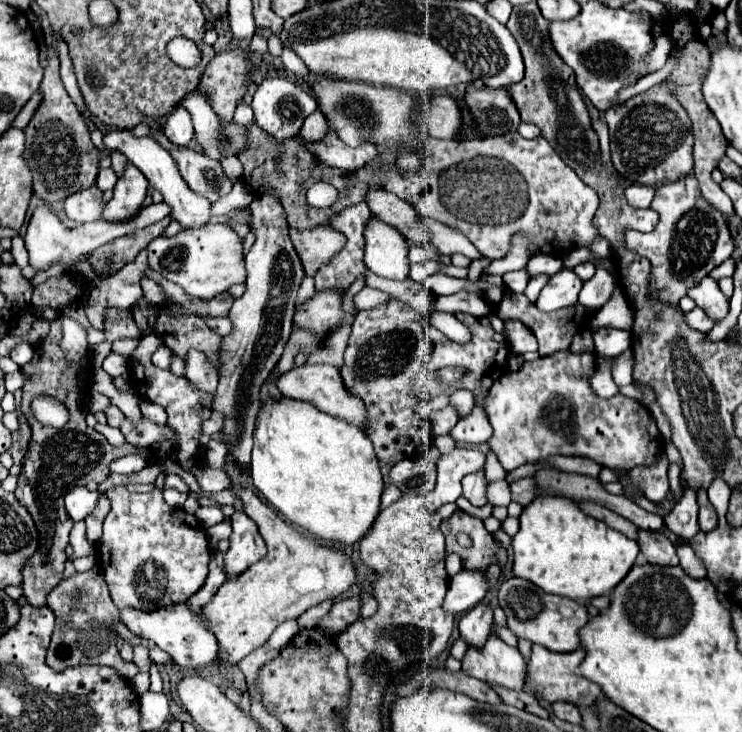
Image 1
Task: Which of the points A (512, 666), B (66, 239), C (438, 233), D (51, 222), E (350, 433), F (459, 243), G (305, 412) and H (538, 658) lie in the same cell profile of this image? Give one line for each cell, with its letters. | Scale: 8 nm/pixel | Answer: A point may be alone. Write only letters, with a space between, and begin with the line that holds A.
A
B D
C F
E G
H

